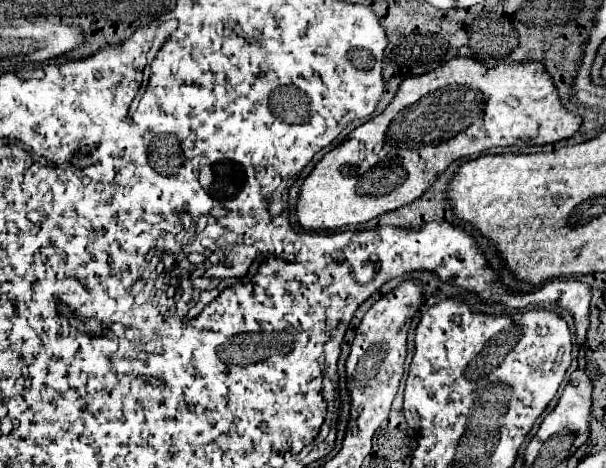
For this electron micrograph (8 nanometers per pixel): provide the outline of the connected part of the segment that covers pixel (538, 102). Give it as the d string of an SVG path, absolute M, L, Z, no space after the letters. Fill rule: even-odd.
M454 57L450 59L448 63L444 63L442 67L438 67L436 71L432 73L426 73L426 75L416 75L416 77L406 77L394 99L390 101L390 105L376 117L372 117L370 121L366 121L364 125L360 125L358 129L354 129L354 137L346 139L342 145L334 147L332 151L328 151L318 163L316 167L312 169L312 173L304 179L302 183L302 189L300 189L300 197L296 201L296 219L298 223L304 227L304 229L338 229L338 227L344 227L344 225L358 225L358 223L366 223L386 211L392 211L392 209L398 209L402 205L408 205L412 203L414 199L418 199L434 181L436 177L450 165L454 163L456 159L462 159L462 157L468 157L468 155L476 155L476 153L486 153L486 151L492 151L492 149L498 149L498 147L518 147L518 149L524 149L524 147L532 147L532 145L544 145L544 143L556 143L560 139L568 139L572 137L578 127L580 127L582 119L580 115L572 113L572 111L566 111L562 105L560 105L560 99L558 99L558 93L552 85L552 79L550 75L544 71L544 67L540 63L500 63L496 67L484 67L482 63L474 61L474 59L466 59L466 57Z

